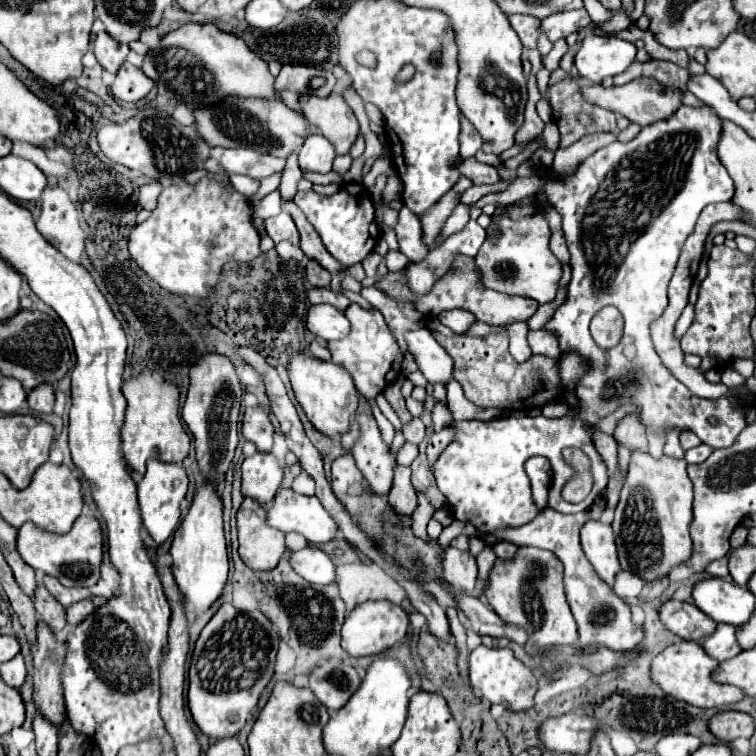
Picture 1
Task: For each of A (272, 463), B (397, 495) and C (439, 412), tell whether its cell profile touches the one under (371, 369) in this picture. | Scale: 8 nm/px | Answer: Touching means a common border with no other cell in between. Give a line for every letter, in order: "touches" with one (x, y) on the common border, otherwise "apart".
A: apart
B: apart
C: apart

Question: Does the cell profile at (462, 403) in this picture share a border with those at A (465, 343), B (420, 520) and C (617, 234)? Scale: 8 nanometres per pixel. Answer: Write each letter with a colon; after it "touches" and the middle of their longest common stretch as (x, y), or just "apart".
A: touches (471, 401)
B: apart
C: touches (477, 419)

